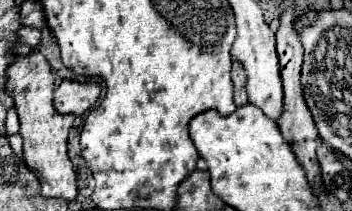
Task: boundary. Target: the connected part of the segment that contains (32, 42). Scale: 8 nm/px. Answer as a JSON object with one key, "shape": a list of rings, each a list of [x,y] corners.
{"shape":[[[22,25],[22,27],[18,29],[18,43],[36,47],[36,45],[40,43],[40,31],[34,29],[34,27],[26,27],[26,25]]]}

